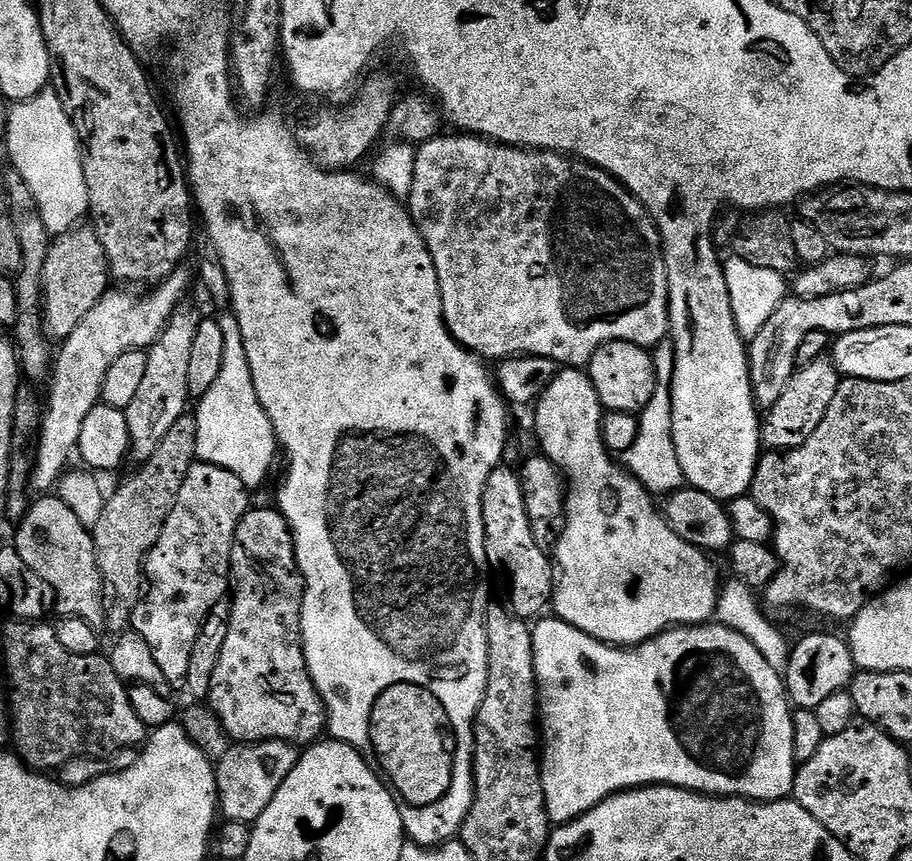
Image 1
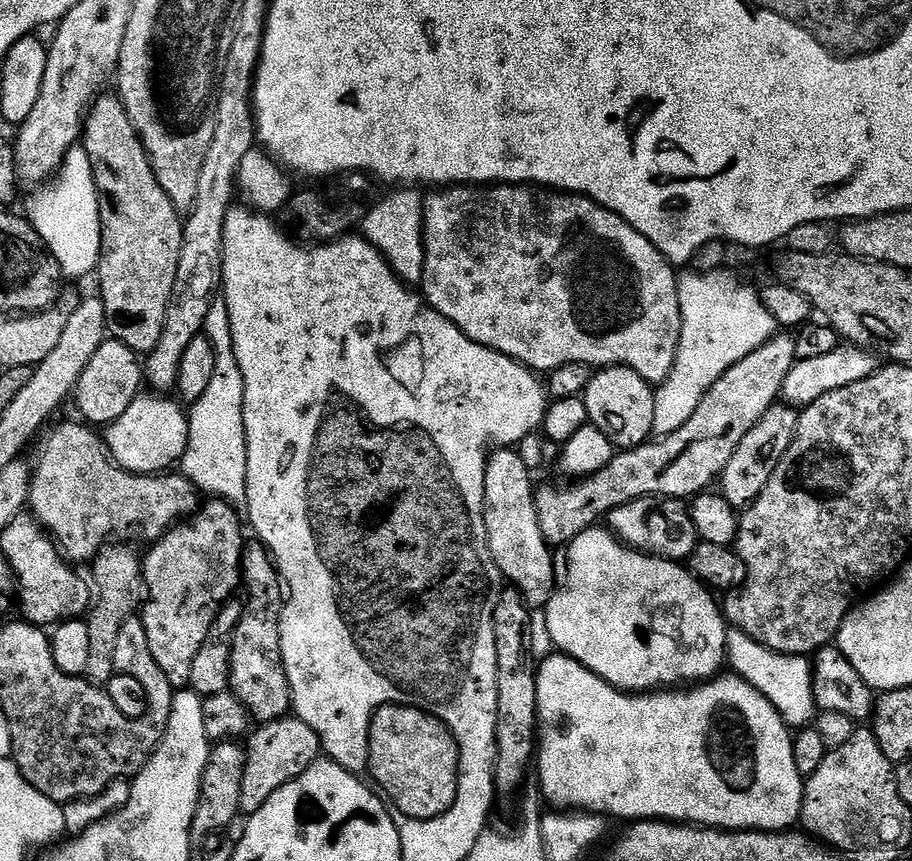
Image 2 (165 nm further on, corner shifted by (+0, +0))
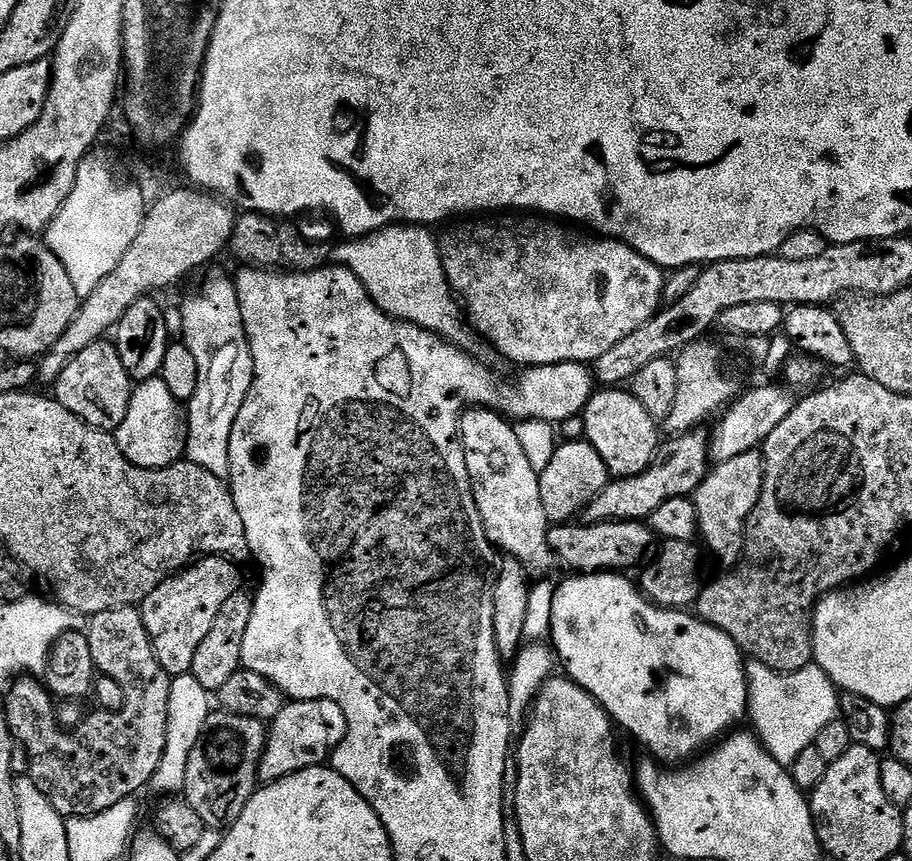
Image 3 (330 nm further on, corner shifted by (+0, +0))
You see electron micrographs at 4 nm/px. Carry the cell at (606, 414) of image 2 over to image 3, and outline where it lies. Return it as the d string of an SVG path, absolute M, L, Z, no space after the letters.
M601 387L593 391L582 415L584 439L598 452L613 477L633 476L644 470L662 443L662 436L656 433L656 419L631 391L623 387Z

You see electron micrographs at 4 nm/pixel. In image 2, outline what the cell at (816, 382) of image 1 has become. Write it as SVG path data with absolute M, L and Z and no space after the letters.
M775 403L759 420L758 426L754 426L754 430L750 430L750 434L746 434L746 438L738 442L734 458L726 462L723 472L718 477L719 491L733 508L743 510L758 498L758 494L762 494L766 482L770 482L770 474L774 474L774 466L778 466L782 454L786 454L794 438L798 420L799 411L795 407Z

